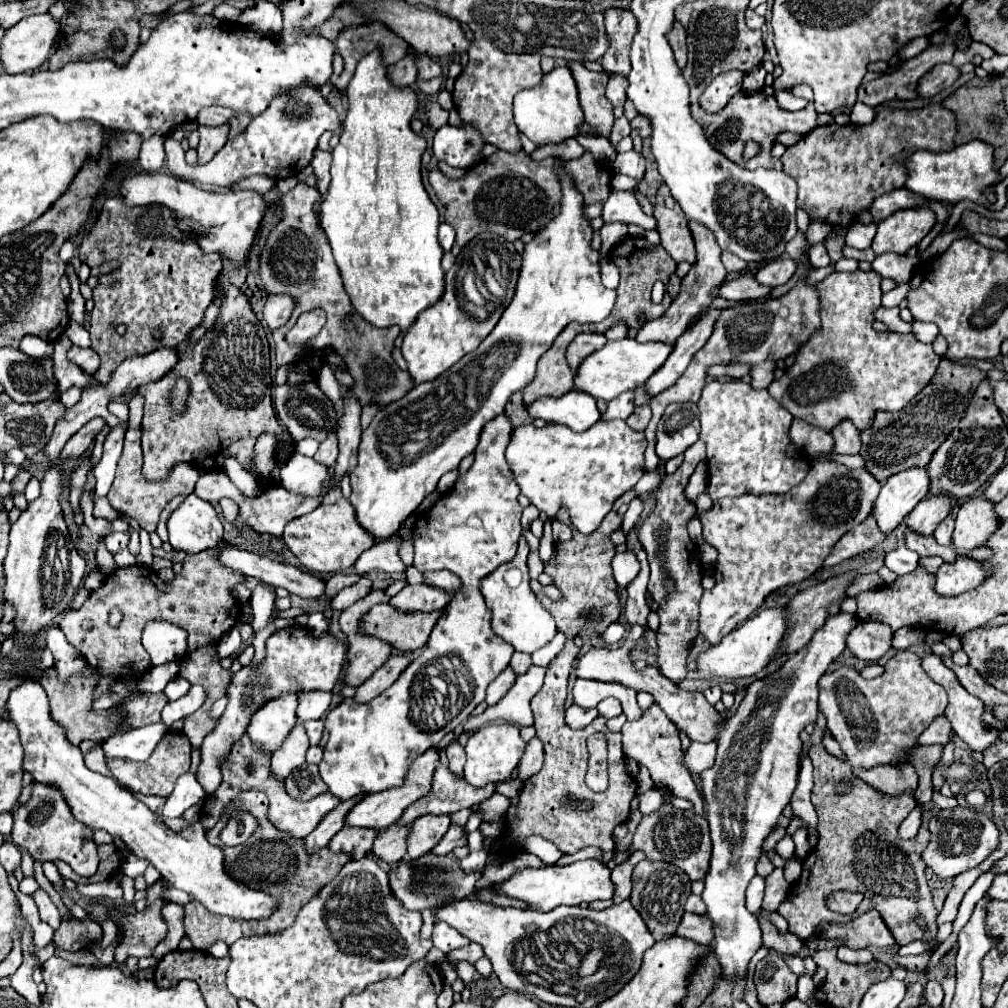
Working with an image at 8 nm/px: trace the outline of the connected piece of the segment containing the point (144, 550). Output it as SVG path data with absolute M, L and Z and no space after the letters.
M143 533L140 537L140 552L136 556L137 564L146 564L145 567L151 567L154 556L152 554L153 547L150 542L150 536L148 533Z

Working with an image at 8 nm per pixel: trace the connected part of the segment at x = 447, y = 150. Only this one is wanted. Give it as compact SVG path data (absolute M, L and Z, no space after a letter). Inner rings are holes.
M444 125L436 131L432 141L432 151L438 161L448 163L450 167L468 169L478 161L484 139L472 125L452 127Z

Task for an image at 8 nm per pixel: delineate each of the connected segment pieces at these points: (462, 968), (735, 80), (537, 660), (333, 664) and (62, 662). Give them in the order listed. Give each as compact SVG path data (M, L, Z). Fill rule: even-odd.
M456 963L454 967L458 969L458 975L460 975L460 979L462 979L466 985L470 985L470 983L474 983L474 981L482 979L470 963Z
M738 69L718 75L700 97L702 109L710 111L710 113L720 111L730 101L730 97L742 89L742 77L744 77L744 73Z
M558 631L556 637L554 637L550 643L546 643L542 649L538 649L538 651L532 653L532 663L546 667L546 665L562 651L564 645L566 645L566 635L562 635L562 633Z
M290 625L286 629L274 631L266 641L266 659L258 665L242 667L230 681L228 687L228 707L218 719L214 731L202 741L202 761L200 761L200 783L206 789L206 795L214 793L222 783L222 763L230 753L232 743L238 743L246 735L250 715L264 707L266 699L274 699L284 693L298 695L300 691L332 691L338 683L342 669L346 665L348 647L338 641L330 631L316 637L304 625Z
M48 627L44 633L44 639L52 651L54 669L58 671L60 681L66 681L76 673L86 673L90 669L90 665L86 663L86 657L64 639L64 633L58 627Z

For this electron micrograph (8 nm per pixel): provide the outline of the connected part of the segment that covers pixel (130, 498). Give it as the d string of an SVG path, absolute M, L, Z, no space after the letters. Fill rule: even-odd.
M140 428L128 429L126 431L124 453L122 453L122 457L118 461L116 479L112 483L112 489L108 493L108 499L110 499L110 505L118 513L136 519L142 529L146 529L148 533L154 533L156 531L156 525L158 525L158 519L160 519L160 513L164 511L164 507L174 497L178 497L178 495L190 495L190 493L194 493L194 485L196 485L200 473L192 465L176 465L166 481L152 482L145 479L145 477L142 477L141 436Z

